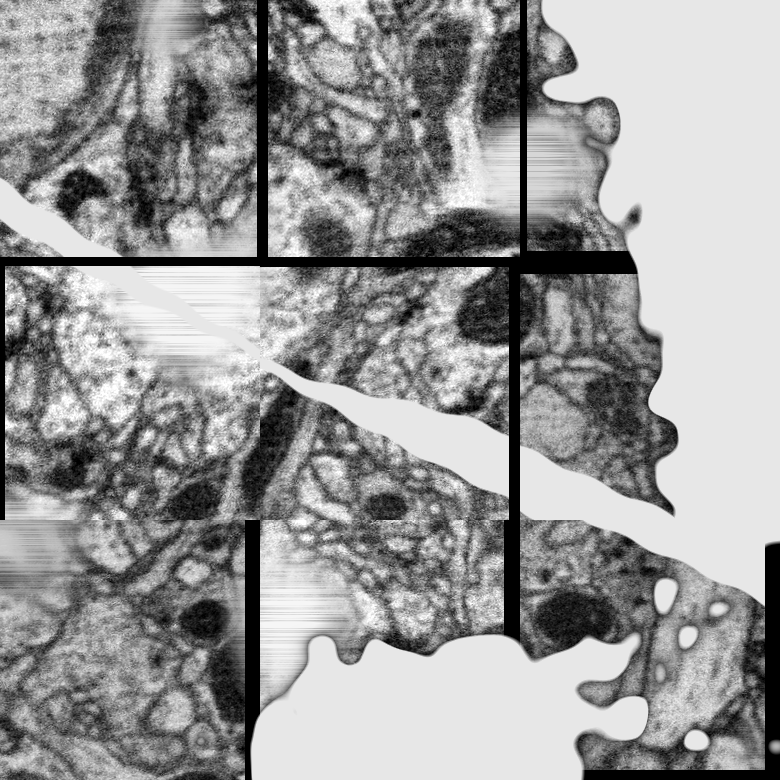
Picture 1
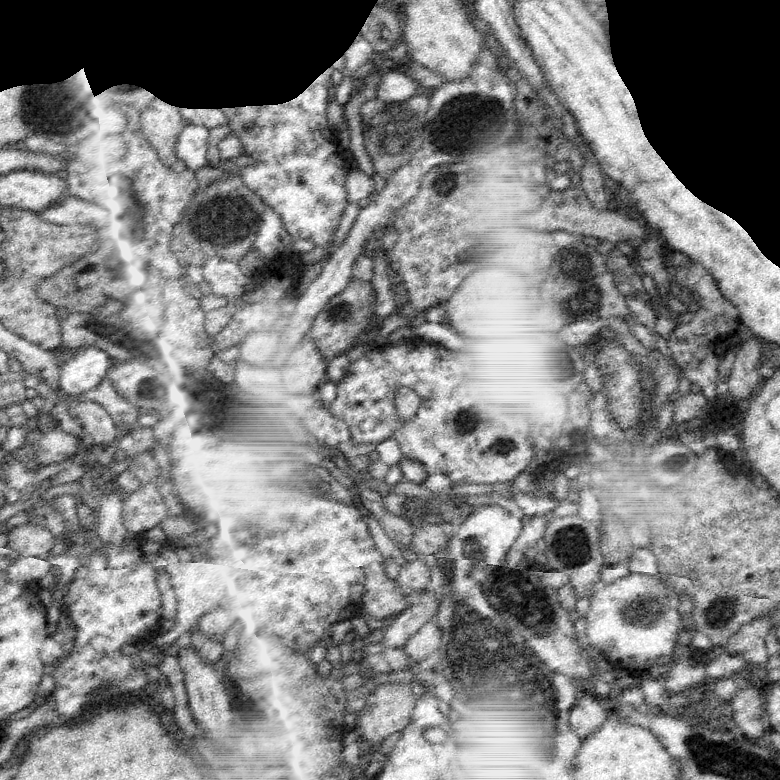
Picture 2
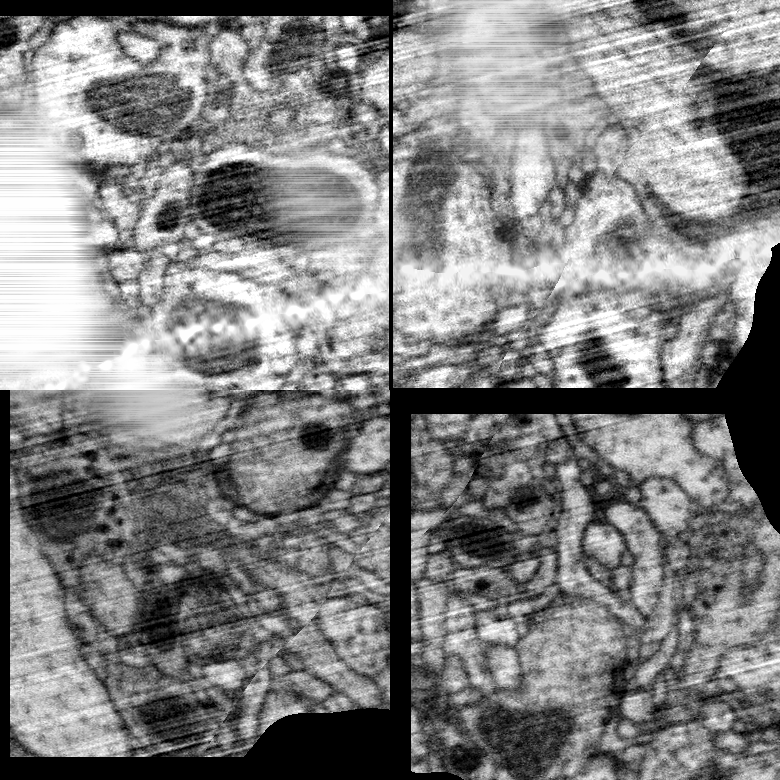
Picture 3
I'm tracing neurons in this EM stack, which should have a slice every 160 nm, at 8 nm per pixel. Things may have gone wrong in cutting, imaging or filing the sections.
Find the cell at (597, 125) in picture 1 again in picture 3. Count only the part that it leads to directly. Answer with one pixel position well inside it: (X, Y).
(124, 215)

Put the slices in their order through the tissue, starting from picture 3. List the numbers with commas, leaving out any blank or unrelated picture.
3, 1, 2

